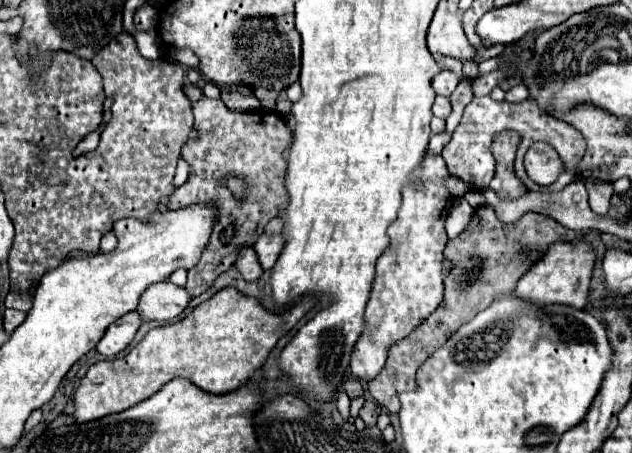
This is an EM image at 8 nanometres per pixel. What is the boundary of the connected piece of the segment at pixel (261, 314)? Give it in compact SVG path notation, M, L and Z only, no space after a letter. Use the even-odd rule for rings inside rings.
M225 287L197 305L187 317L151 329L125 357L91 365L75 391L75 423L87 423L125 411L157 393L175 377L189 379L201 391L211 395L237 391L247 383L249 375L261 367L275 343L289 333L313 305L315 301L305 297L291 311L273 315L257 299L241 295L235 287Z

